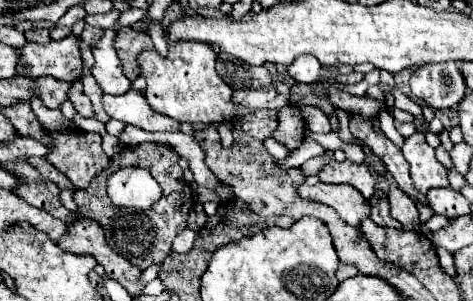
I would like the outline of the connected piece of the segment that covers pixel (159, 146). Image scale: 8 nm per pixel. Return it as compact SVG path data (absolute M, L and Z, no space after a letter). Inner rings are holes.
M166 143L126 145L126 147L122 147L120 153L116 153L110 159L110 165L104 171L100 171L86 189L76 189L76 193L74 193L74 201L78 205L76 213L86 215L88 219L100 221L106 231L106 241L110 243L110 247L114 247L122 257L130 259L130 263L134 263L138 269L146 269L150 265L162 263L162 259L166 259L166 255L172 249L174 237L186 229L186 219L194 205L194 195L192 195L190 185L182 177L178 159L180 159L180 155ZM130 165L148 169L158 179L160 187L164 189L162 199L156 205L152 205L148 211L118 209L112 205L112 201L106 193L108 175L122 167L130 167Z

